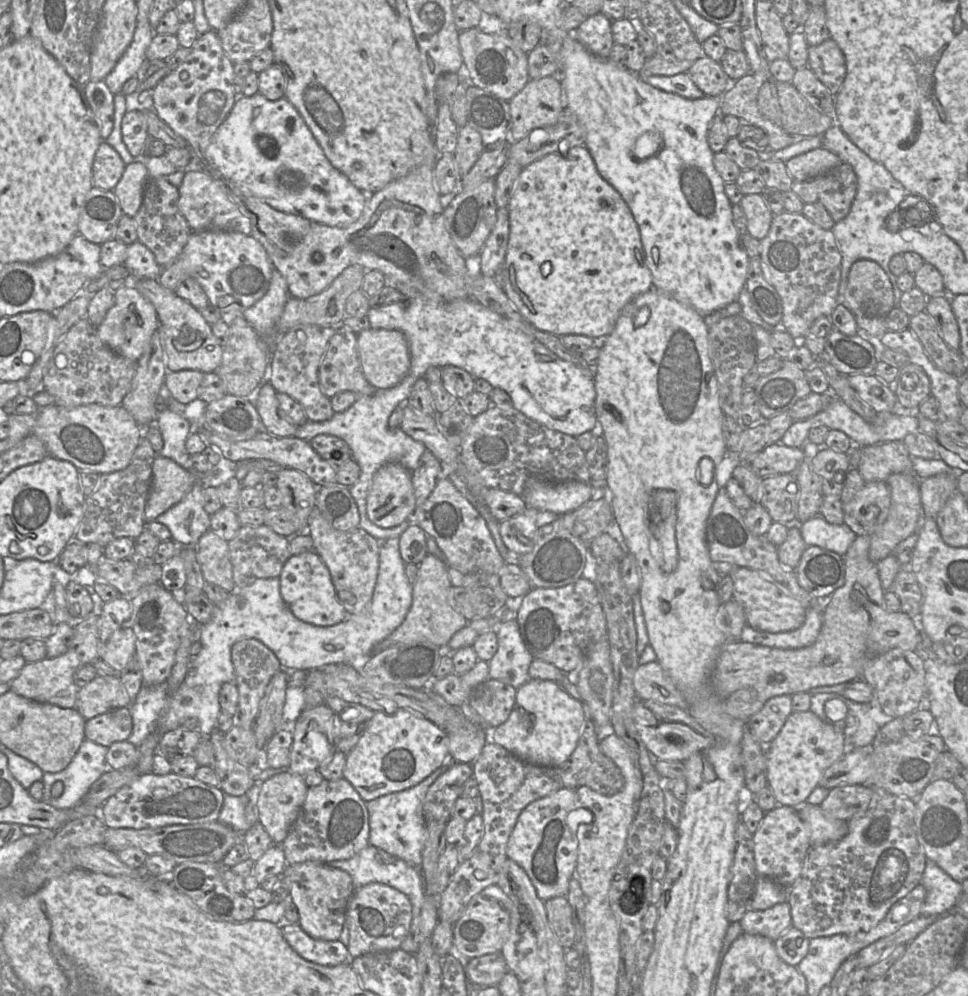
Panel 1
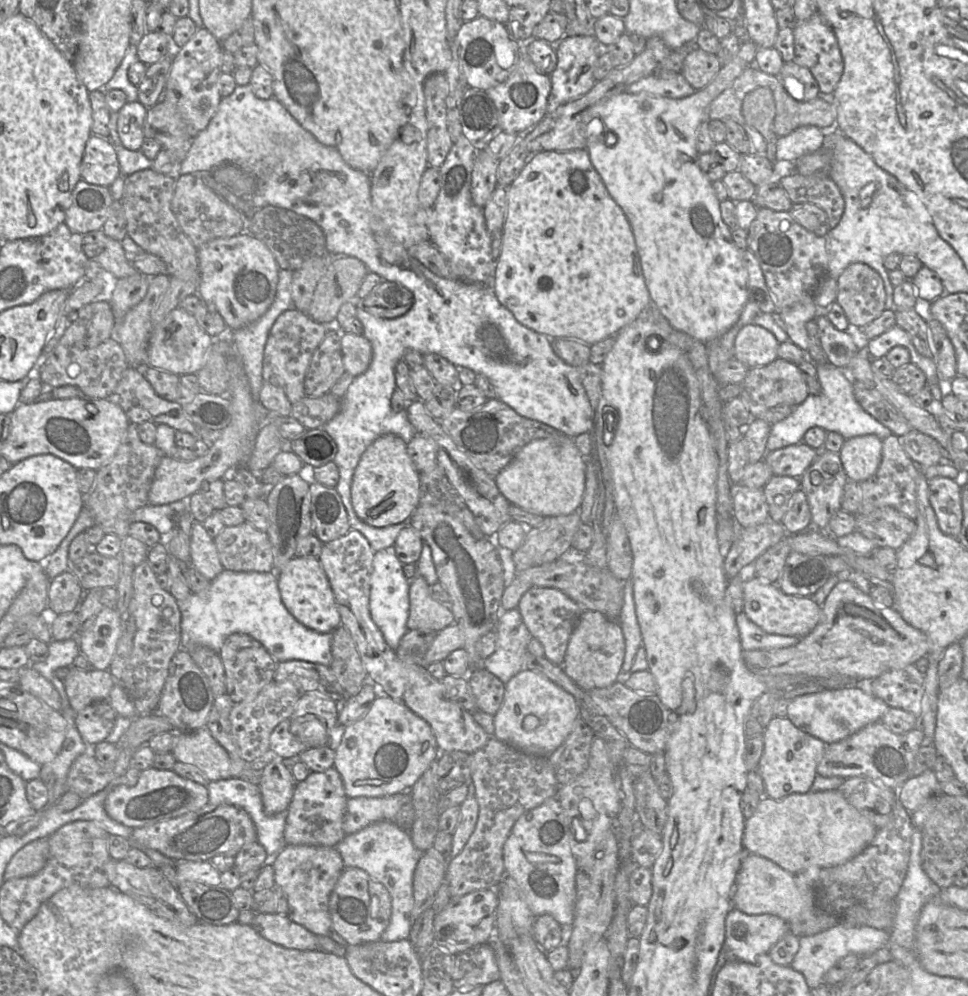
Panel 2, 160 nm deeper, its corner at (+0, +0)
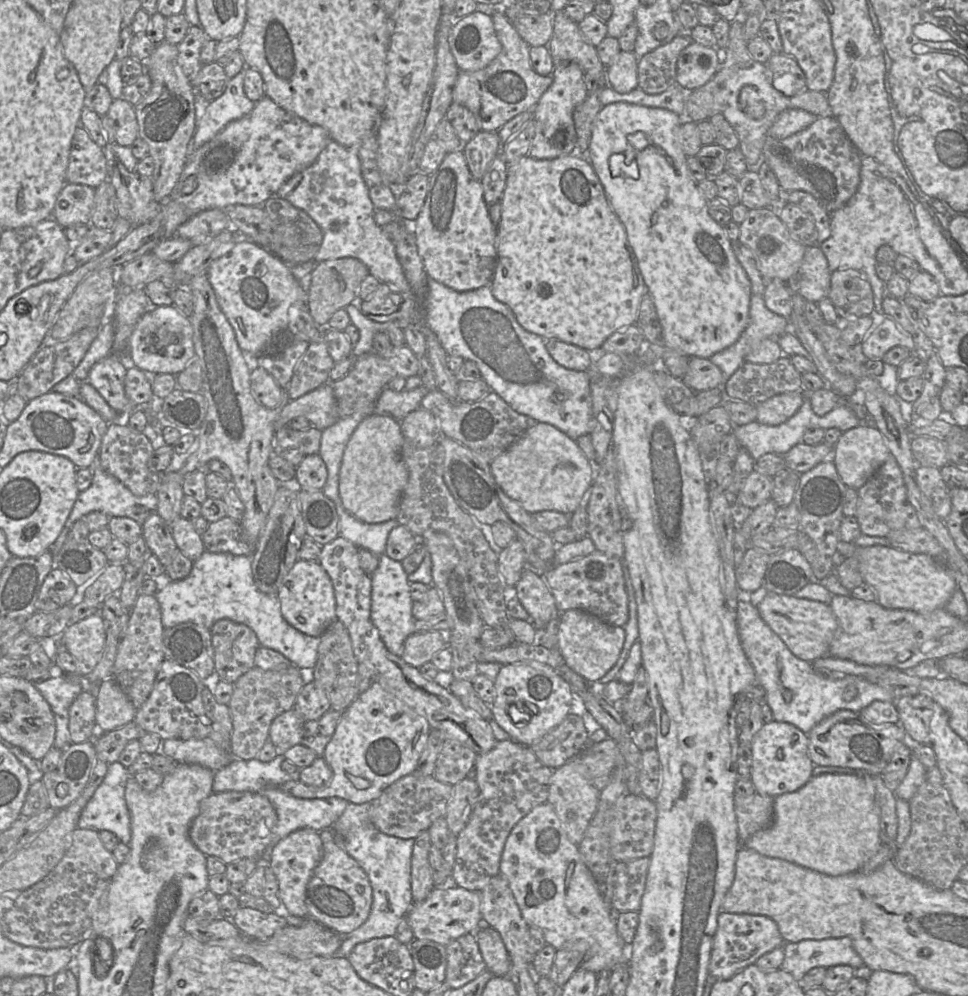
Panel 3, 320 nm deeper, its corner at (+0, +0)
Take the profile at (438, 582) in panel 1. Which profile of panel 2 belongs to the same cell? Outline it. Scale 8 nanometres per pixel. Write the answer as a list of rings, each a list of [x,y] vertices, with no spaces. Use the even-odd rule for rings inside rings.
[[[418,574],[410,581],[408,630],[439,632],[454,623],[450,606],[434,600],[429,587],[424,577]]]

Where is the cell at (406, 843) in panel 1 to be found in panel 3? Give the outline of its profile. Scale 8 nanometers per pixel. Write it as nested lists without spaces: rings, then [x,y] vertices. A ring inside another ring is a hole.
[[[229,777],[227,778],[228,780],[223,780],[222,783],[218,783],[218,786],[217,780],[213,780],[212,790],[214,793],[226,791],[254,792],[268,798],[268,800],[276,810],[278,820],[276,826],[274,827],[273,837],[266,847],[263,856],[258,860],[258,865],[260,862],[263,862],[267,863],[267,865],[269,866],[272,849],[281,839],[283,839],[290,833],[302,828],[310,828],[315,831],[330,829],[342,815],[349,803],[347,800],[339,797],[303,799],[290,796],[289,798],[288,795],[284,792],[277,793],[274,790],[257,788],[252,783],[247,783],[245,780],[242,780],[242,782],[234,782],[232,781],[233,779],[230,779]]]

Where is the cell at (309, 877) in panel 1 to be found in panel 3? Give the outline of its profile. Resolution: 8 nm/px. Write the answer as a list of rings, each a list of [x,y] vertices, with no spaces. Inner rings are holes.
[[[310,828],[298,829],[281,839],[272,849],[269,866],[279,884],[279,898],[282,910],[301,918],[307,918],[307,885],[315,867],[323,856],[323,844],[318,831]]]

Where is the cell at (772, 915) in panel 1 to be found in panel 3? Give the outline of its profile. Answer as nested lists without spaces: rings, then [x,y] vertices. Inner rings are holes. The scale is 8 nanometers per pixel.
[[[720,911],[713,938],[708,971],[716,980],[727,980],[755,962],[764,954],[783,946],[784,939],[774,920],[763,915],[735,914]]]

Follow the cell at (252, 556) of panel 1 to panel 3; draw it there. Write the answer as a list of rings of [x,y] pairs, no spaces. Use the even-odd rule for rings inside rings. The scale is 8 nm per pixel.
[[[228,516],[211,522],[201,537],[206,551],[252,556],[253,546],[247,541],[240,523]]]

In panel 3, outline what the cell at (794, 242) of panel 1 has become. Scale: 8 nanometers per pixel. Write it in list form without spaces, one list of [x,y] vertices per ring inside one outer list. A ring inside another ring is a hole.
[[[776,208],[750,209],[745,220],[740,224],[739,241],[753,252],[765,281],[795,279],[807,249],[791,236]]]

